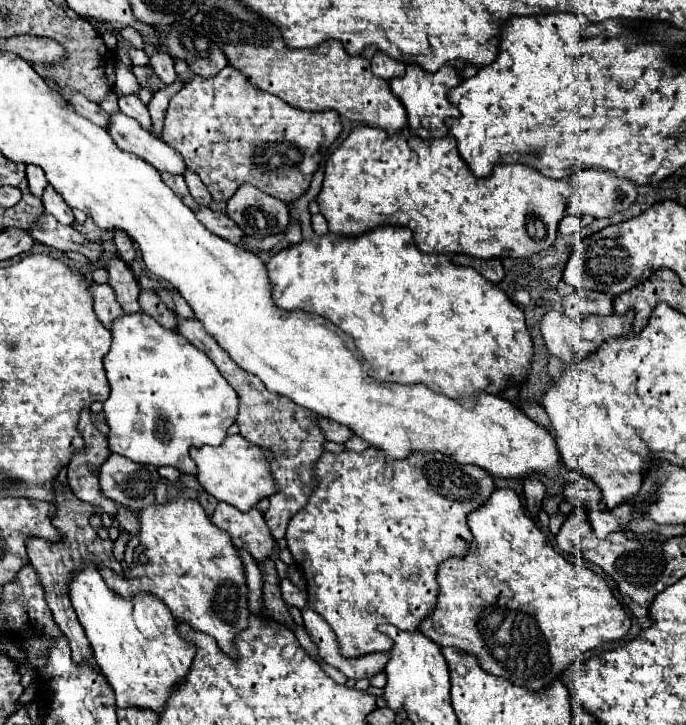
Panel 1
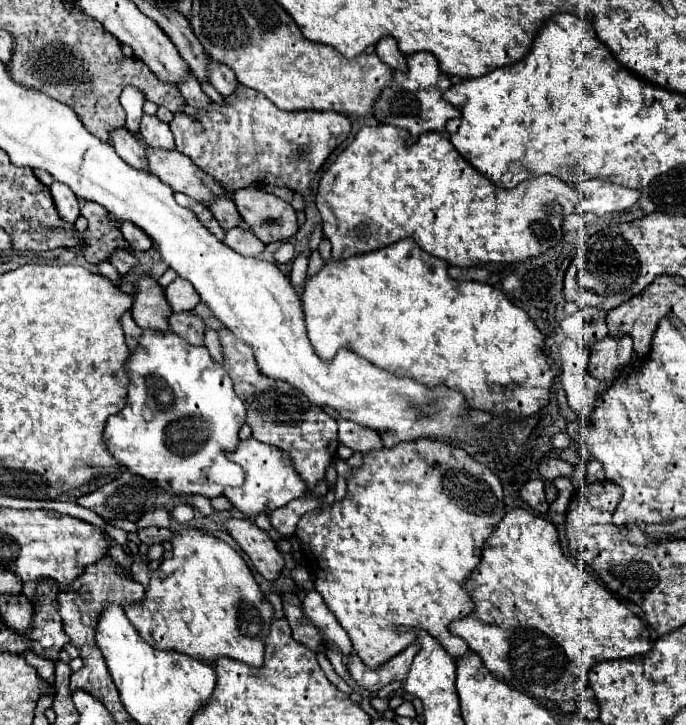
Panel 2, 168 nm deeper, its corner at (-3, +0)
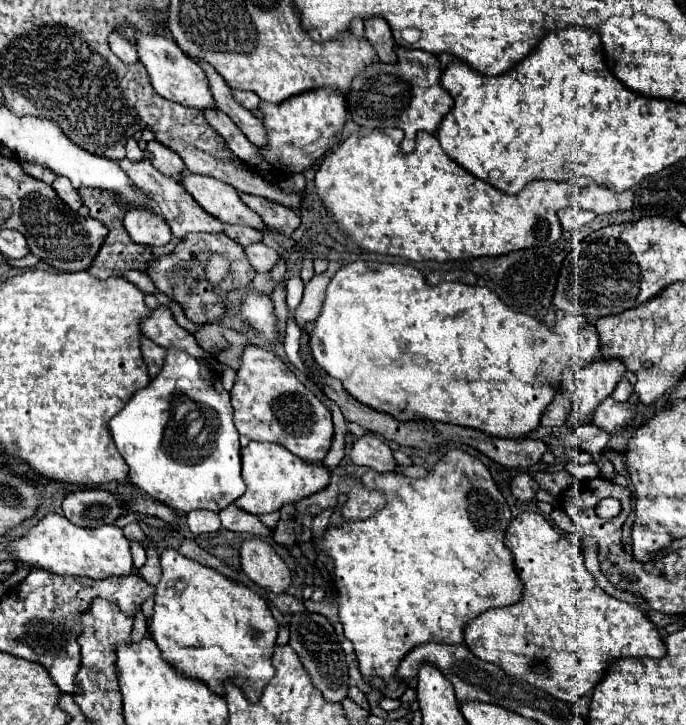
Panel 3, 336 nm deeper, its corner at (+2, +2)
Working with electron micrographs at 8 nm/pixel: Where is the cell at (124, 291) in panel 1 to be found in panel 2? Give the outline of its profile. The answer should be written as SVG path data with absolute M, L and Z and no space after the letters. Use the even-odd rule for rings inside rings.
M143 276L137 284L137 294L135 304L131 308L133 320L141 326L141 328L149 328L155 332L167 332L169 328L169 316L173 314L163 288L149 276Z

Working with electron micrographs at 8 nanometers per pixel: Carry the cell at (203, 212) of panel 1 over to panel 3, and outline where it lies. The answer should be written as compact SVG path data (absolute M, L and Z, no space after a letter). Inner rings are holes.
M252 242L244 246L244 252L246 252L248 262L256 268L256 272L268 272L278 260L278 254L272 248L264 246L262 242Z

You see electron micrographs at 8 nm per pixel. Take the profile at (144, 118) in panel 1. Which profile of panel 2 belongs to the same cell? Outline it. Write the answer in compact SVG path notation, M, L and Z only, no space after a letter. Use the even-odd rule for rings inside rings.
M143 116L141 120L141 132L139 132L145 142L145 146L151 148L161 148L161 150L173 150L175 142L173 142L173 134L169 130L169 124L157 120L155 116Z

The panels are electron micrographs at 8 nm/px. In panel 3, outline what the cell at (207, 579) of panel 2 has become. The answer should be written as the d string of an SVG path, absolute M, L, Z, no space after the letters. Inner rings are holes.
M168 548L160 554L160 568L162 578L156 584L154 614L148 620L148 634L160 648L164 660L174 664L180 672L186 672L186 676L204 680L218 694L224 692L224 682L232 678L244 688L250 702L258 700L264 684L274 678L272 650L278 634L278 622L274 620L266 600L252 592L246 584L240 584L210 566L190 560L174 548Z

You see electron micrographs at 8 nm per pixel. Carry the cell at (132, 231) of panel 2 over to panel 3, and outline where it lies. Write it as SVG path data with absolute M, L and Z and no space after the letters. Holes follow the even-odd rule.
M140 208L128 210L124 228L136 244L144 246L164 246L172 238L170 226L162 220L162 216L154 216L154 212L142 212Z

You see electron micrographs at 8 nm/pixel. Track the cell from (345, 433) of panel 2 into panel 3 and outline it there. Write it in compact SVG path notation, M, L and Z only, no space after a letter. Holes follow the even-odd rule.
M372 434L360 436L354 442L350 458L354 464L368 466L376 472L388 472L388 470L394 470L394 466L396 466L394 458L392 458L392 450L388 448L388 444L382 438L372 436Z

